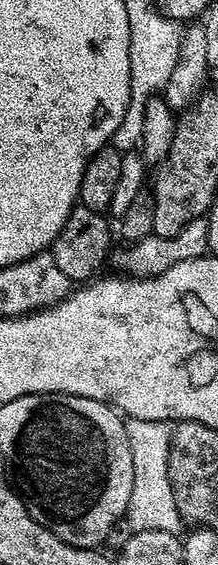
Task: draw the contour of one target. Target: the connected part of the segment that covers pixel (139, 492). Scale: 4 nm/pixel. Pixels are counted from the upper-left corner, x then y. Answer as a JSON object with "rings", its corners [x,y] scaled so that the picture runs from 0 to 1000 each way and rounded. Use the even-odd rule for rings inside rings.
{"rings":[[[638,740],[573,742],[587,786],[606,793],[606,878],[569,912],[596,926],[601,940],[748,938],[803,942],[821,936],[835,915],[807,899],[807,878],[789,878],[789,850],[771,842],[771,807],[780,805],[775,745],[683,747]]]}

